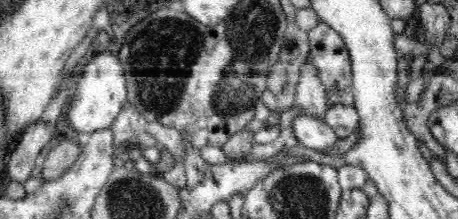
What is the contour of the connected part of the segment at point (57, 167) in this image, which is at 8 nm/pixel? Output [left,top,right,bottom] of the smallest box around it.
[42,140,83,181]

